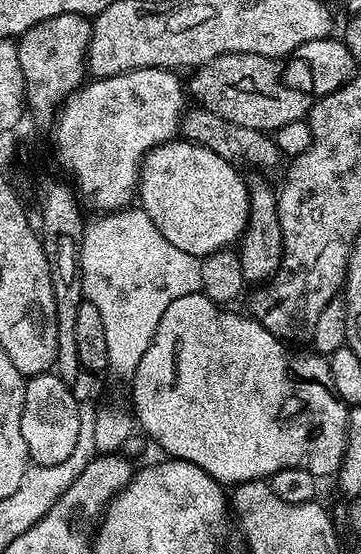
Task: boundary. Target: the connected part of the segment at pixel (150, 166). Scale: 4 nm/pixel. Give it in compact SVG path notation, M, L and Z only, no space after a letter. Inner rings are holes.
M173 140L149 151L148 154L145 155L144 161L141 162L140 180L138 183L138 202L140 198L139 205L150 216L150 220L154 220L158 232L162 232L162 236L166 236L166 240L170 240L170 244L174 244L174 248L182 248L182 252L190 252L190 256L202 260L208 254L219 254L221 250L231 247L233 243L243 235L244 229L248 227L248 191L250 186L246 178L244 182L244 178L239 172L241 173L233 163L222 160L222 156L210 152L210 148L202 148L197 142Z

